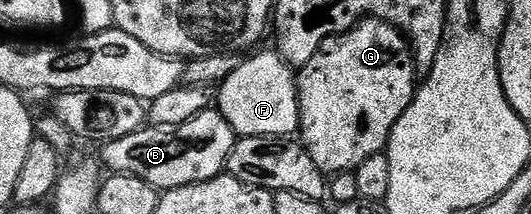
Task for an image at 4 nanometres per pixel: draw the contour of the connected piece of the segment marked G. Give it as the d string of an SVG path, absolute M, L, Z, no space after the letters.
M363 18L350 30L344 30L342 34L331 34L327 40L323 40L323 44L315 52L315 56L311 56L311 60L307 60L307 64L300 67L299 73L296 75L297 99L299 100L299 112L301 113L299 138L305 151L309 153L311 160L315 160L315 164L321 169L322 174L332 176L341 174L345 170L354 171L359 164L363 164L363 160L367 160L367 156L375 156L388 147L393 126L399 120L399 116L403 116L403 112L413 99L415 93L413 74L415 75L415 63L409 44L405 40L405 35L400 30L395 29L390 22L383 22L379 18Z

